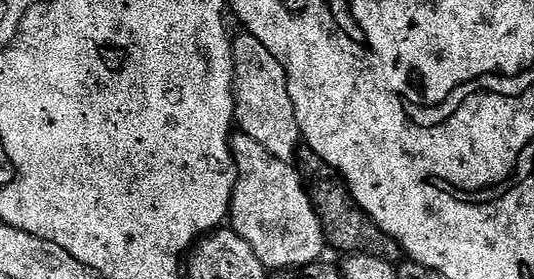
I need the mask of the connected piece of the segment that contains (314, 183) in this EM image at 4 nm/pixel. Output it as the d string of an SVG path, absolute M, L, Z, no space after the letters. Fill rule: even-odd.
M306 144L300 145L297 155L297 169L304 186L307 187L307 195L311 198L313 208L317 212L317 220L321 220L323 236L328 247L340 250L340 255L364 254L365 256L377 256L381 260L389 260L398 263L404 257L403 248L393 236L385 233L372 218L357 204L357 200L347 187L347 182L338 174L313 148Z

